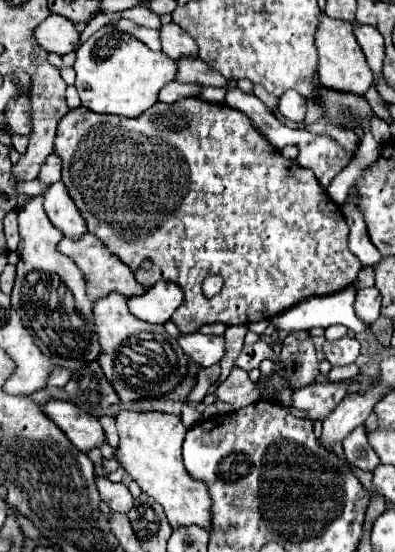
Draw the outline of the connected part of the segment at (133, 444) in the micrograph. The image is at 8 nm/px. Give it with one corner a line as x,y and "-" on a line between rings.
120,410
116,418
116,426
120,432
118,444
118,460
124,470
138,482
142,492
158,500
166,512
166,518
172,528
182,526
200,526
204,530
212,530
212,500
208,494
208,486
204,482
194,482
194,478
186,472
182,464
182,442
186,434
186,426
174,414
148,412
138,414
130,410

